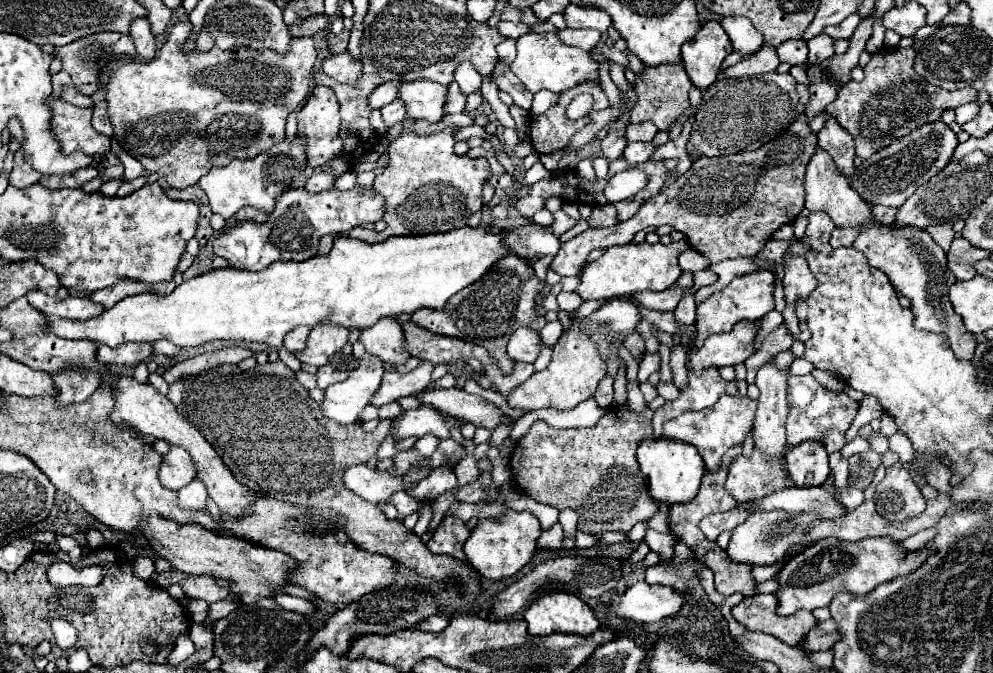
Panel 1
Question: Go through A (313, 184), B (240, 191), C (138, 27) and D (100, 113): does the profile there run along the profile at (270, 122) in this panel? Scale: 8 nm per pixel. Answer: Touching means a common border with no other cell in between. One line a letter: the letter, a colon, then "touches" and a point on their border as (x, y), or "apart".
A: apart
B: touches (239, 159)
C: touches (148, 60)
D: touches (109, 118)

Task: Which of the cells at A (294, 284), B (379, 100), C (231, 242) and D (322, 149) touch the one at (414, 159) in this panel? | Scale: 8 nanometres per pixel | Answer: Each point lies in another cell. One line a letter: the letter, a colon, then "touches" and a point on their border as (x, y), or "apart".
A: touches (435, 233)
B: apart
C: touches (383, 199)
D: apart

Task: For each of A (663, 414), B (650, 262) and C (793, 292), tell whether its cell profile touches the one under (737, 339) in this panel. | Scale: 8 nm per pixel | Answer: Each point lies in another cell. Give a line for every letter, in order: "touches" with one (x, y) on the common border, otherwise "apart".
A: touches (703, 369)
B: apart
C: apart

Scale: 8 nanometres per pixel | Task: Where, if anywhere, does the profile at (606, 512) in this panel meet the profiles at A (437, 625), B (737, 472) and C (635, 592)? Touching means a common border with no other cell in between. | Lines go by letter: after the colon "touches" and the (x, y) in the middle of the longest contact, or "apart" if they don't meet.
A: apart
B: apart
C: apart

